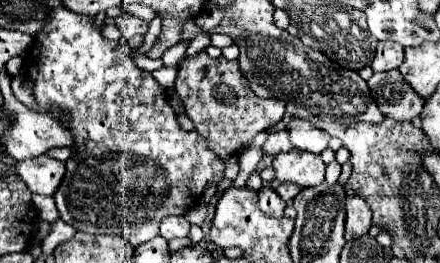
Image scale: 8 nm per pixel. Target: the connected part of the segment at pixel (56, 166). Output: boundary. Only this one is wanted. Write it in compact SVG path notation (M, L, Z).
M41 155L17 163L17 175L25 181L31 193L53 197L61 177L65 175L65 163L51 159L49 155Z

